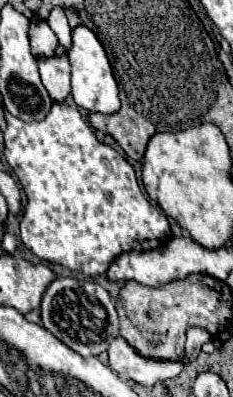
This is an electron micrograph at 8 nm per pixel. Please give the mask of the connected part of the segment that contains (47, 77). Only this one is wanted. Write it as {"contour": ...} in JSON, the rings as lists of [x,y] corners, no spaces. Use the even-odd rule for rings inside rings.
{"contour":[[[65,54],[39,60],[39,72],[43,86],[47,88],[53,102],[63,102],[71,94],[69,60]]]}

